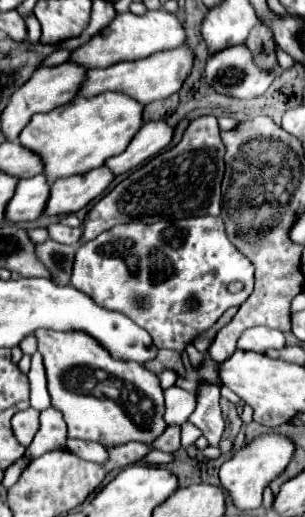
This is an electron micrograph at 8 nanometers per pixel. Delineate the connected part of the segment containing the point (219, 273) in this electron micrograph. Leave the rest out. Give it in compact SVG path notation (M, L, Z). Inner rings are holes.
M198 216L184 220L166 220L156 224L118 224L102 232L94 242L84 242L76 252L72 282L76 290L90 294L98 306L116 310L144 328L158 348L184 350L198 334L210 328L230 306L240 306L254 288L254 266L228 240L220 216ZM234 280L244 284L242 292L228 292L226 286ZM140 296L146 296L146 306L140 308ZM194 298L196 308L188 308L186 300Z

